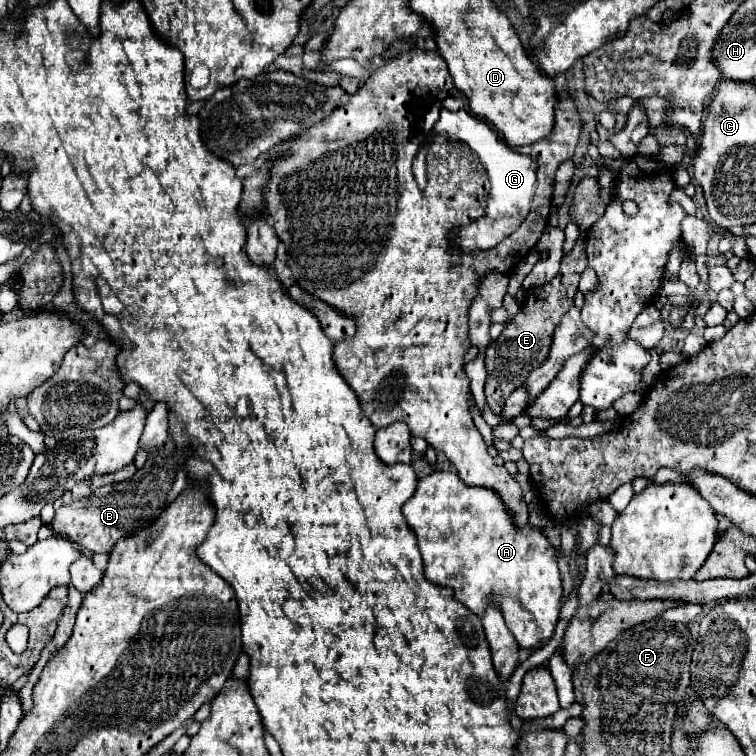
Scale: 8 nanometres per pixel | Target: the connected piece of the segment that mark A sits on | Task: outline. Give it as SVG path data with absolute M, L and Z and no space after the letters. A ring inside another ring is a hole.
M433 472L419 480L415 494L403 504L403 516L417 534L427 578L433 578L433 582L439 586L453 588L455 598L477 616L481 616L491 604L489 600L493 600L501 608L505 624L521 648L535 648L553 636L563 598L557 552L539 528L533 528L531 524L517 528L513 522L513 512L507 510L505 502L495 490L467 486L455 472Z

